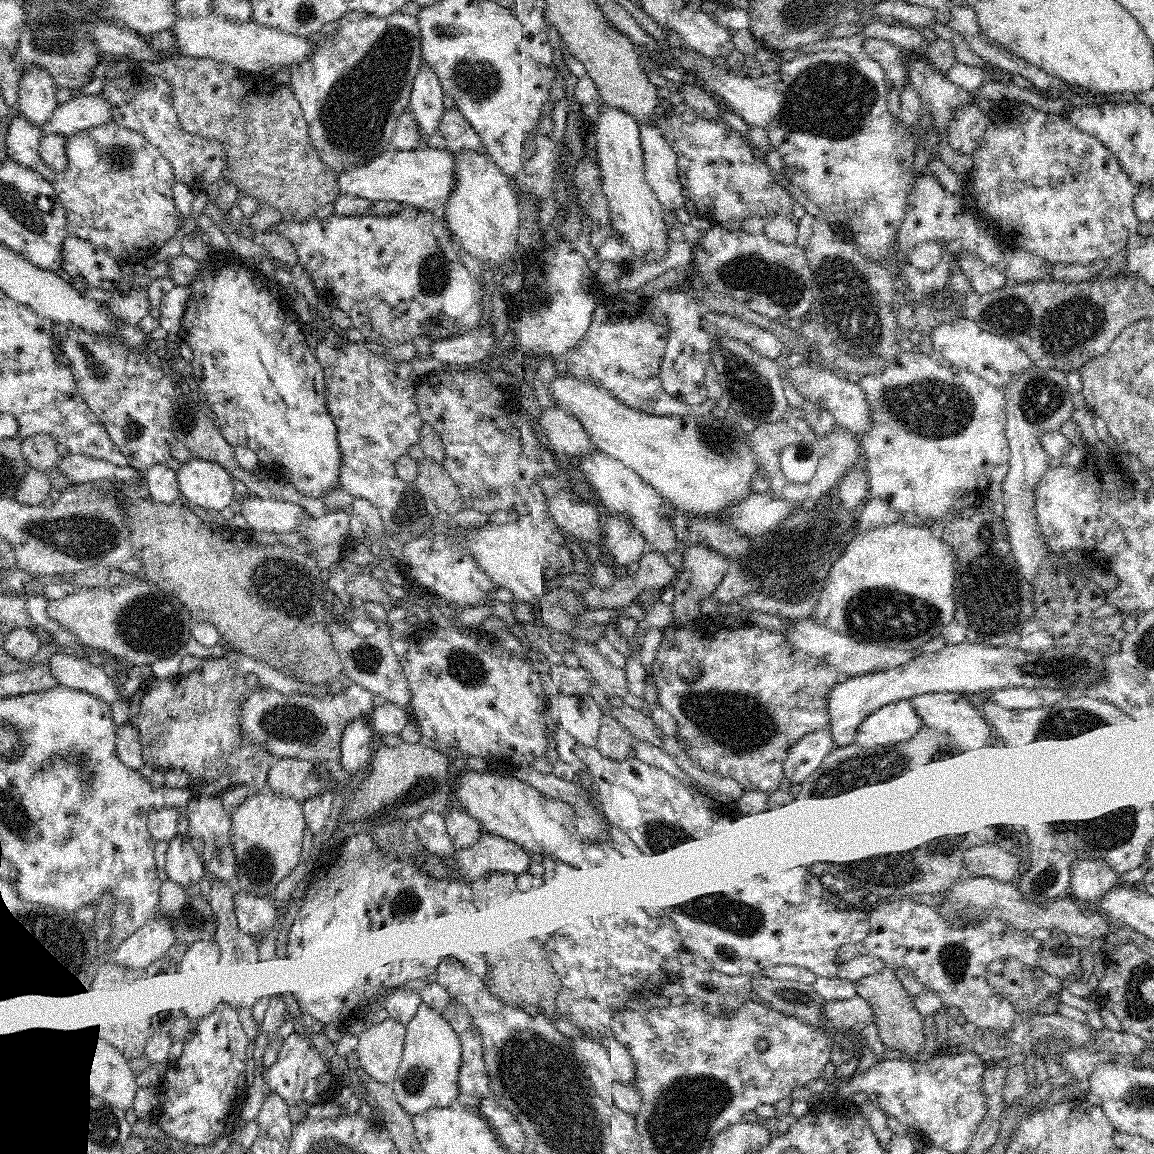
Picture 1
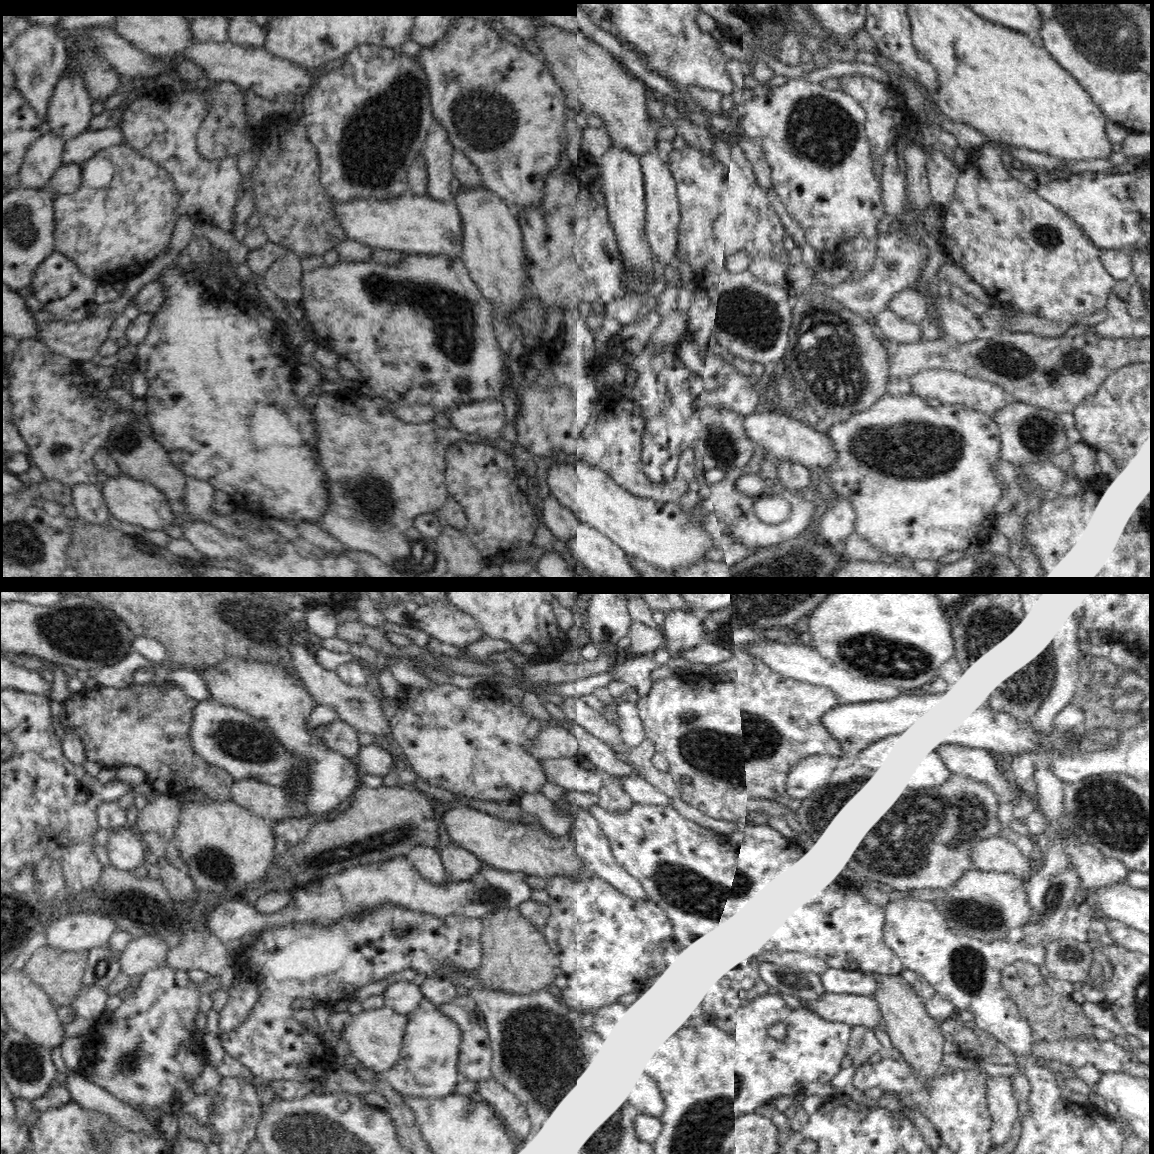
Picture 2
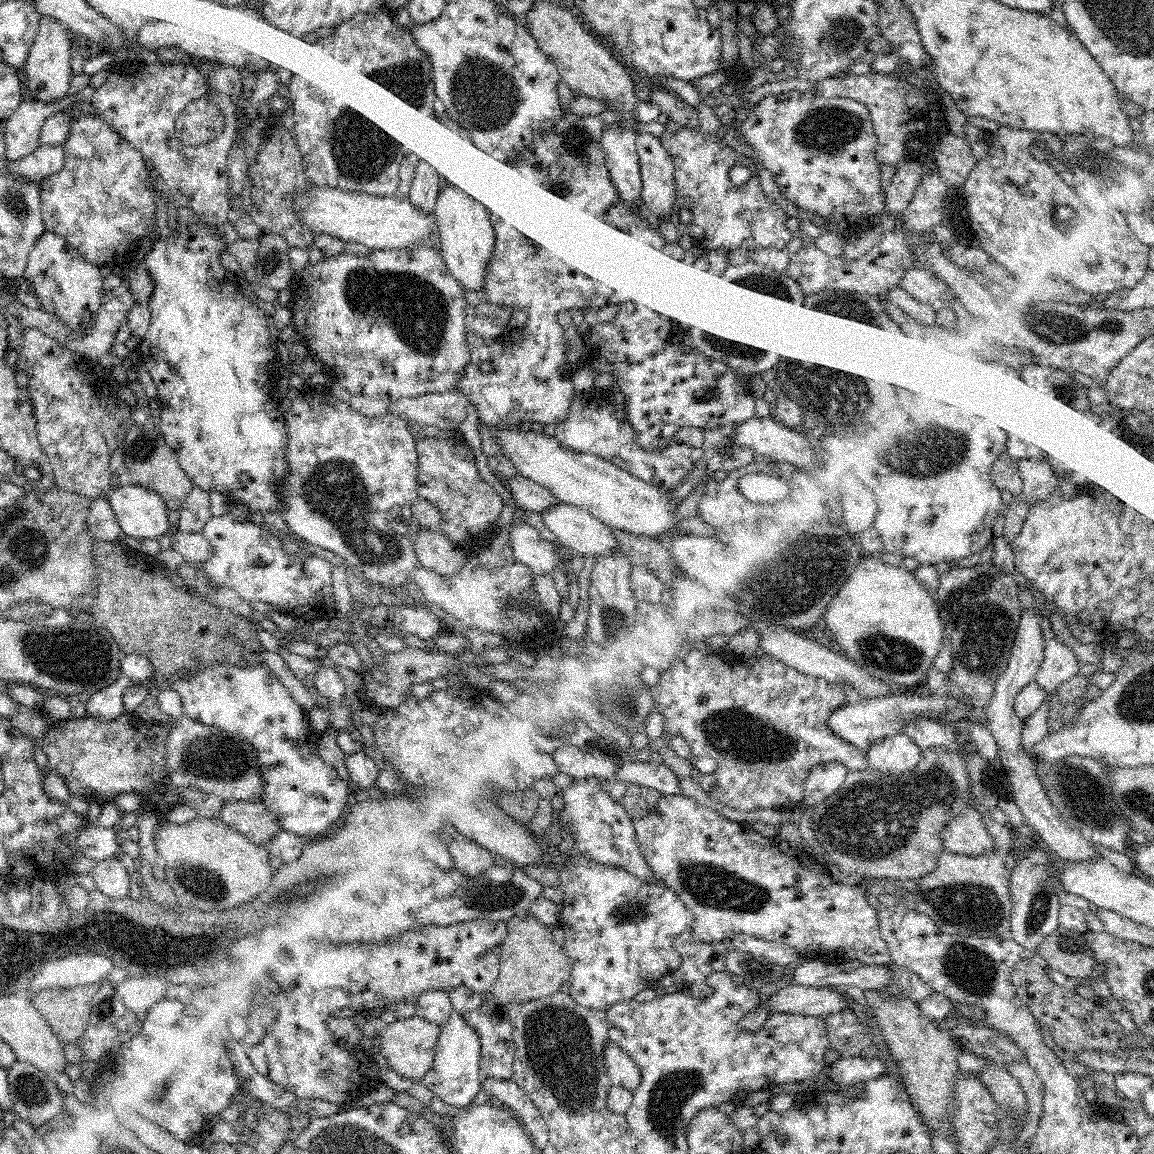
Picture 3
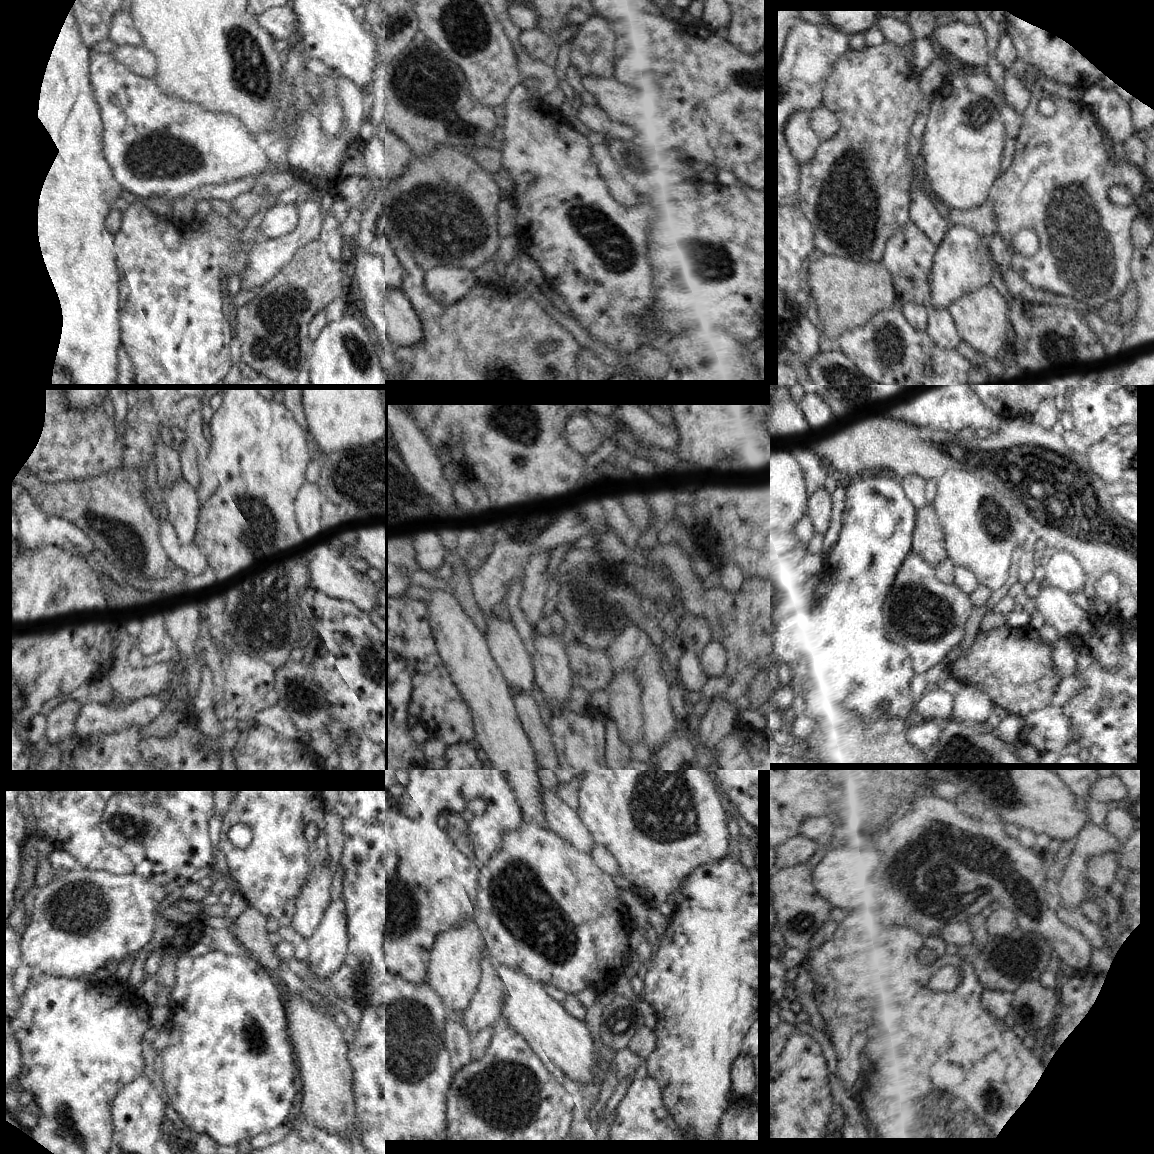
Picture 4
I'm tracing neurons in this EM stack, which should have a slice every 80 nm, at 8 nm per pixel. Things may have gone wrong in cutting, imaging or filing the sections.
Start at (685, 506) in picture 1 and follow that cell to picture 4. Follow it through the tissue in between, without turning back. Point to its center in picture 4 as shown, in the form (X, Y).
(498, 731)

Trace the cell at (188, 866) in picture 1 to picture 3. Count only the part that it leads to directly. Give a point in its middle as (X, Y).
(110, 877)

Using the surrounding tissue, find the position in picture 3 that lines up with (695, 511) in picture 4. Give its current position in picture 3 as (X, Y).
(499, 714)

